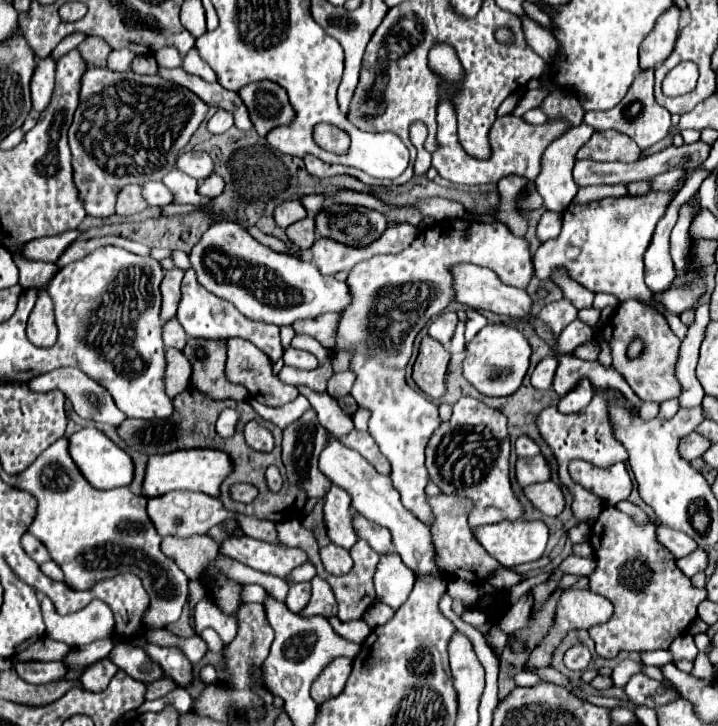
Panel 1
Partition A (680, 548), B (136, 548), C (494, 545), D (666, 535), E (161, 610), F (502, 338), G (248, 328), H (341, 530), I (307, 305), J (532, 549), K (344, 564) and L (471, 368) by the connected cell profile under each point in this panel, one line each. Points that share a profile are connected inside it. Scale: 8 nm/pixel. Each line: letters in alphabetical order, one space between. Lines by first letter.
A D
B E
C J
F L
G
H
I
K

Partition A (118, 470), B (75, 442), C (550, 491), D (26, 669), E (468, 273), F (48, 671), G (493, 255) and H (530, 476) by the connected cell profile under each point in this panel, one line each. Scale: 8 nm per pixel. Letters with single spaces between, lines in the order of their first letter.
A B
C
D F
E
G
H

